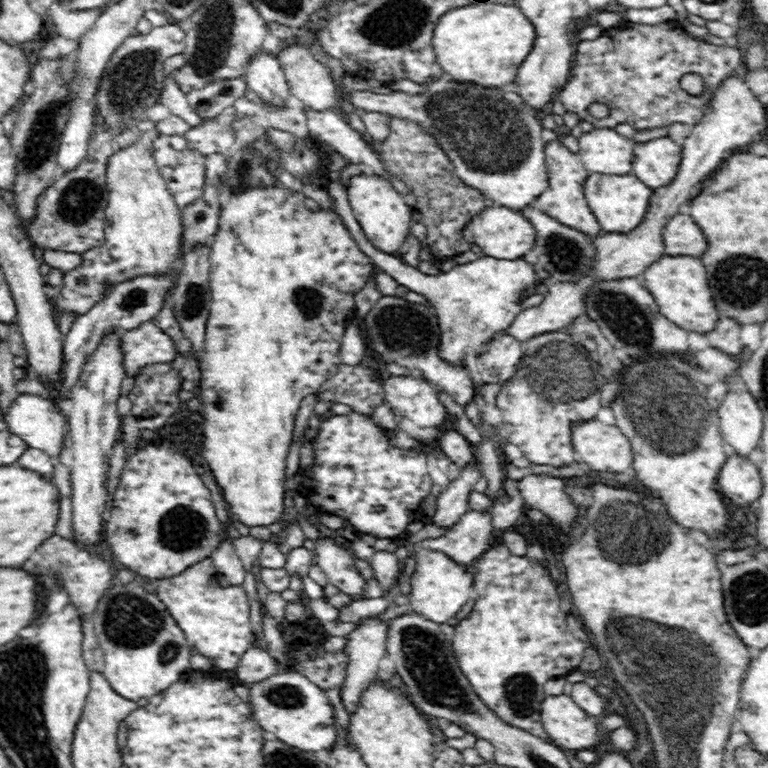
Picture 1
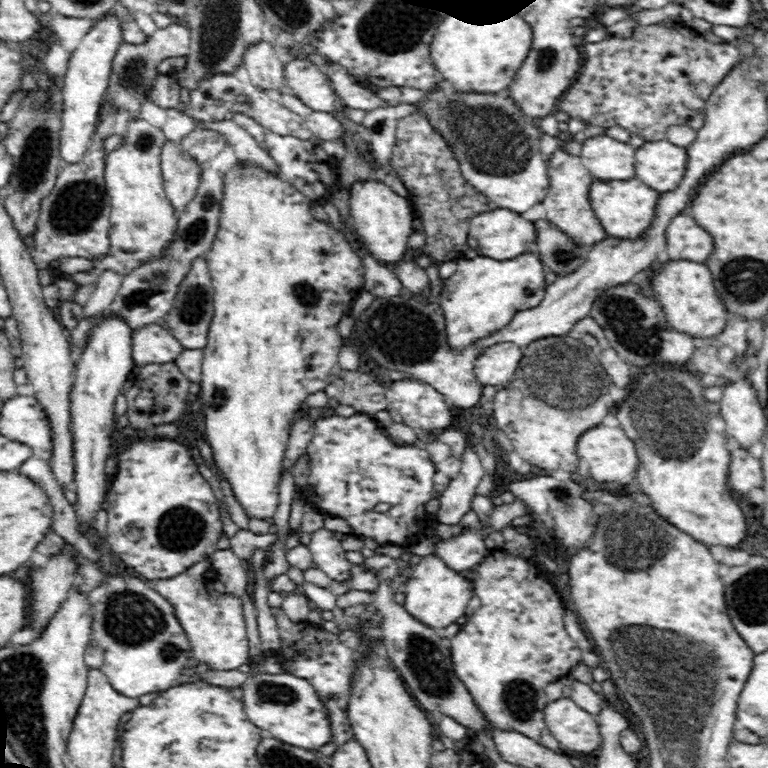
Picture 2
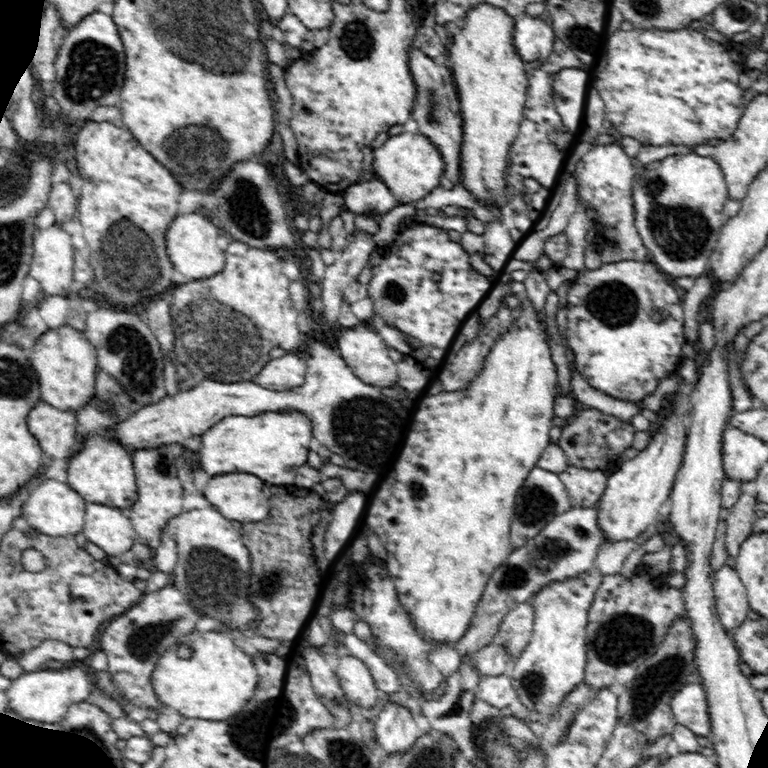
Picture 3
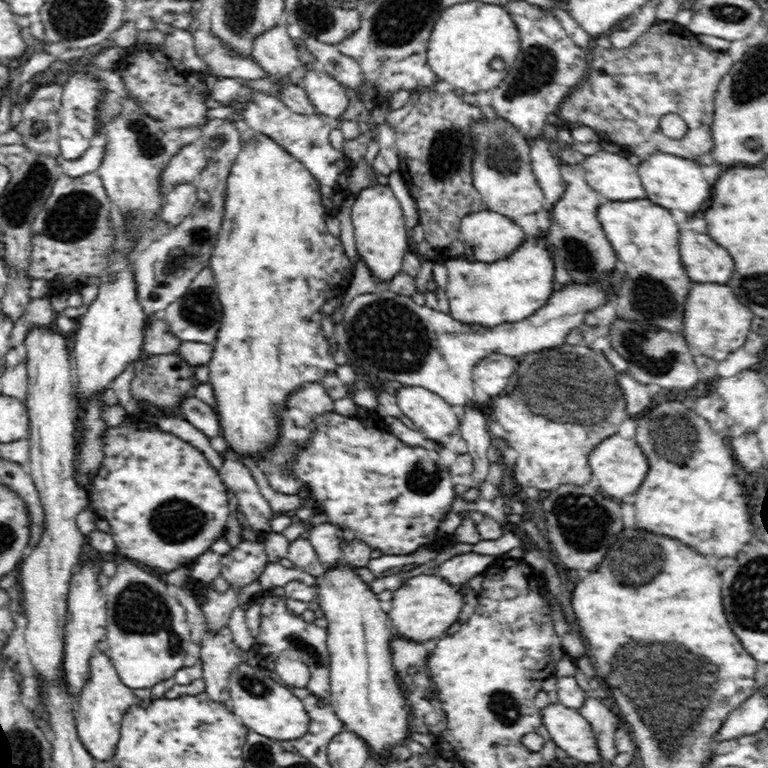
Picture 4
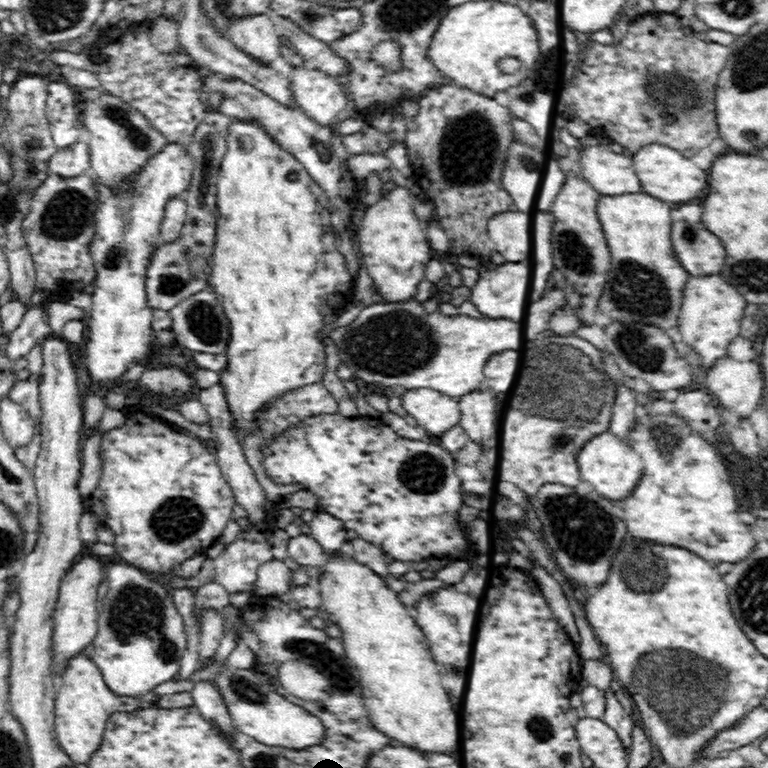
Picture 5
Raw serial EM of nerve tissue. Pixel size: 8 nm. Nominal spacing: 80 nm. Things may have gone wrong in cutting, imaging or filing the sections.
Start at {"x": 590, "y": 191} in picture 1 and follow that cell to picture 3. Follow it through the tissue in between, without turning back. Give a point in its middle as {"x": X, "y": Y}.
{"x": 100, "y": 470}

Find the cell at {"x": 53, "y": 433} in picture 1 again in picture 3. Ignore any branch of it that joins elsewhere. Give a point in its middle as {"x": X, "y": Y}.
{"x": 743, "y": 454}

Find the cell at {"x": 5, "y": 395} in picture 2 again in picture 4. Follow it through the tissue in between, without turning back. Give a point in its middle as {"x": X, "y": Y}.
{"x": 1, "y": 327}

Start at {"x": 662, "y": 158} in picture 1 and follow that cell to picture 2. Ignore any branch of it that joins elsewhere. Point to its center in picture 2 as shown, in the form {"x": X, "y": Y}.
{"x": 660, "y": 164}

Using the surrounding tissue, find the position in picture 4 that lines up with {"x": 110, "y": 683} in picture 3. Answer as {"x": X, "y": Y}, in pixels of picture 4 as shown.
{"x": 558, "y": 12}

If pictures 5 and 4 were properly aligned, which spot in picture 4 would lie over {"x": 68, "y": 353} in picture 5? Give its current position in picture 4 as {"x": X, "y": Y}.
{"x": 61, "y": 352}

